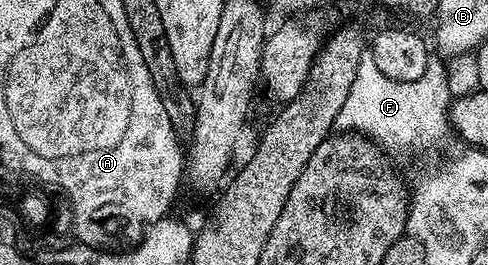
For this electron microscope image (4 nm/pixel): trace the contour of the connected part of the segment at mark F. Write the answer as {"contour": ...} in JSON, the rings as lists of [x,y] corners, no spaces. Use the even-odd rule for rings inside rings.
{"contour":[[[362,60],[355,72],[355,84],[351,84],[353,98],[347,96],[348,102],[365,102],[369,112],[365,122],[357,114],[355,131],[360,132],[381,148],[386,155],[401,156],[401,142],[429,142],[429,152],[440,149],[452,135],[452,123],[449,121],[449,108],[452,94],[449,79],[439,74],[421,76],[417,82],[396,82],[383,72],[371,60]],[[441,110],[441,114],[437,114]]]}

